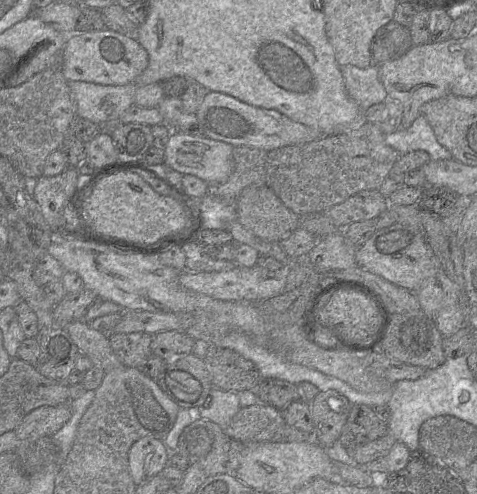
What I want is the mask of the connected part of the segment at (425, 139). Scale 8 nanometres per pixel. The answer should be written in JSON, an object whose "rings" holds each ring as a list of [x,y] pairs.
{"rings":[[[419,115],[409,128],[385,135],[385,142],[399,154],[421,150],[427,152],[432,161],[453,159],[451,153],[437,141],[423,115]]]}

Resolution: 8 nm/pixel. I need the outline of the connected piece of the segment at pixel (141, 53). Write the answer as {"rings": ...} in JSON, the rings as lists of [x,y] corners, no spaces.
{"rings":[[[103,29],[68,35],[61,52],[59,71],[67,81],[122,86],[132,83],[147,66],[148,54],[133,35]]]}

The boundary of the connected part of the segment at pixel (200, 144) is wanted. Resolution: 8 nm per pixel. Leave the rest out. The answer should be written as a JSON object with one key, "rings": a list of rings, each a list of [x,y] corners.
{"rings":[[[173,131],[164,149],[165,164],[182,175],[193,175],[208,185],[218,185],[226,181],[234,169],[233,146],[210,139],[202,134]]]}

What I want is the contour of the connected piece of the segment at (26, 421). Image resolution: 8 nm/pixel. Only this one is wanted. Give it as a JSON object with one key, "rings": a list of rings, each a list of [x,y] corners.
{"rings":[[[68,404],[41,406],[28,413],[14,432],[20,441],[52,436],[71,418]]]}

